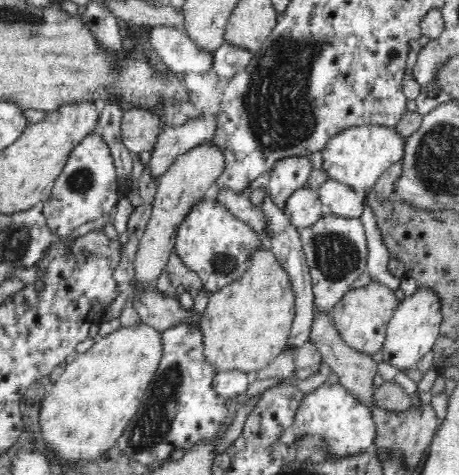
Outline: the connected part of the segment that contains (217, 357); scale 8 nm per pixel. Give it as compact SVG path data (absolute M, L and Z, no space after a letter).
M261 250L252 259L252 265L241 279L219 291L212 292L203 313L199 314L205 361L217 372L239 371L252 375L267 367L289 344L295 317L294 291L287 272L277 263L271 251Z

